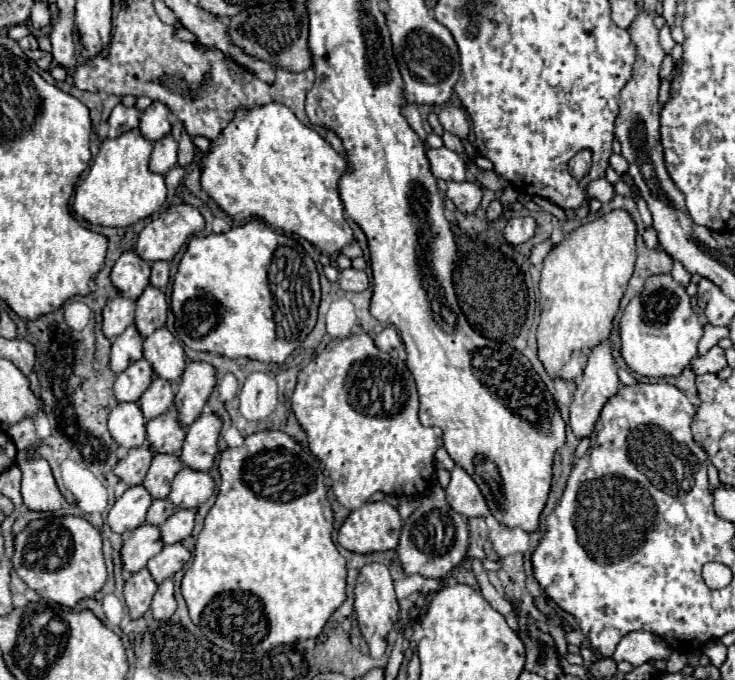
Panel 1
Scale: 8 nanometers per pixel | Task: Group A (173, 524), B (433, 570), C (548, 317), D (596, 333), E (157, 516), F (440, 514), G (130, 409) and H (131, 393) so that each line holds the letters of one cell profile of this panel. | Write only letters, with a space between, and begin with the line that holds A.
A
B F
C D
E
G
H

